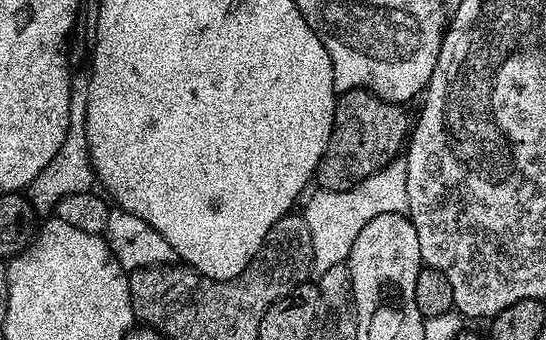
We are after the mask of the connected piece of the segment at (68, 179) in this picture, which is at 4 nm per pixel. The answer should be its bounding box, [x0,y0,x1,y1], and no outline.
[27,69,96,216]

